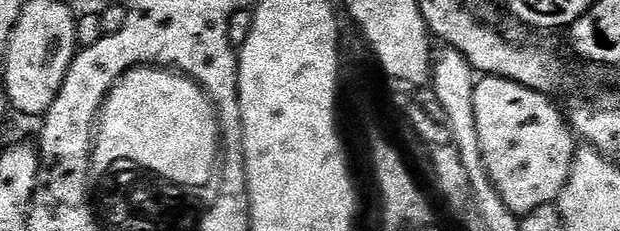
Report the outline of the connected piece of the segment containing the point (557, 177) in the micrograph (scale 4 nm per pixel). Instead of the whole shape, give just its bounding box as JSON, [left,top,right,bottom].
[474,75,578,215]

